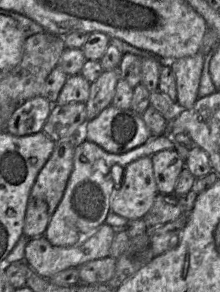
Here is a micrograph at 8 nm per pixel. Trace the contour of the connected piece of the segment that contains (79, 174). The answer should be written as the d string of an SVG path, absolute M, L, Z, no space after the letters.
M166 135L155 136L143 145L123 154L112 154L85 139L76 141L73 157L73 169L68 179L63 197L53 213L44 233L51 245L70 247L91 234L105 223L110 212L110 200L119 188L124 168L141 157L151 157L166 149L173 149L174 141Z

